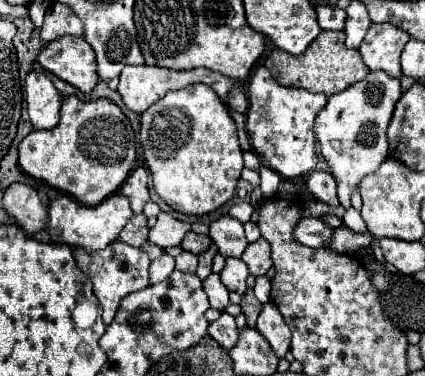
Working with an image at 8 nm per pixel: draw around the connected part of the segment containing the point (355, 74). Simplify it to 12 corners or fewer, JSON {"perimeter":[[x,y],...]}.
{"perimeter":[[321,31],[301,55],[275,49],[283,87],[325,95],[369,75],[343,31]]}

